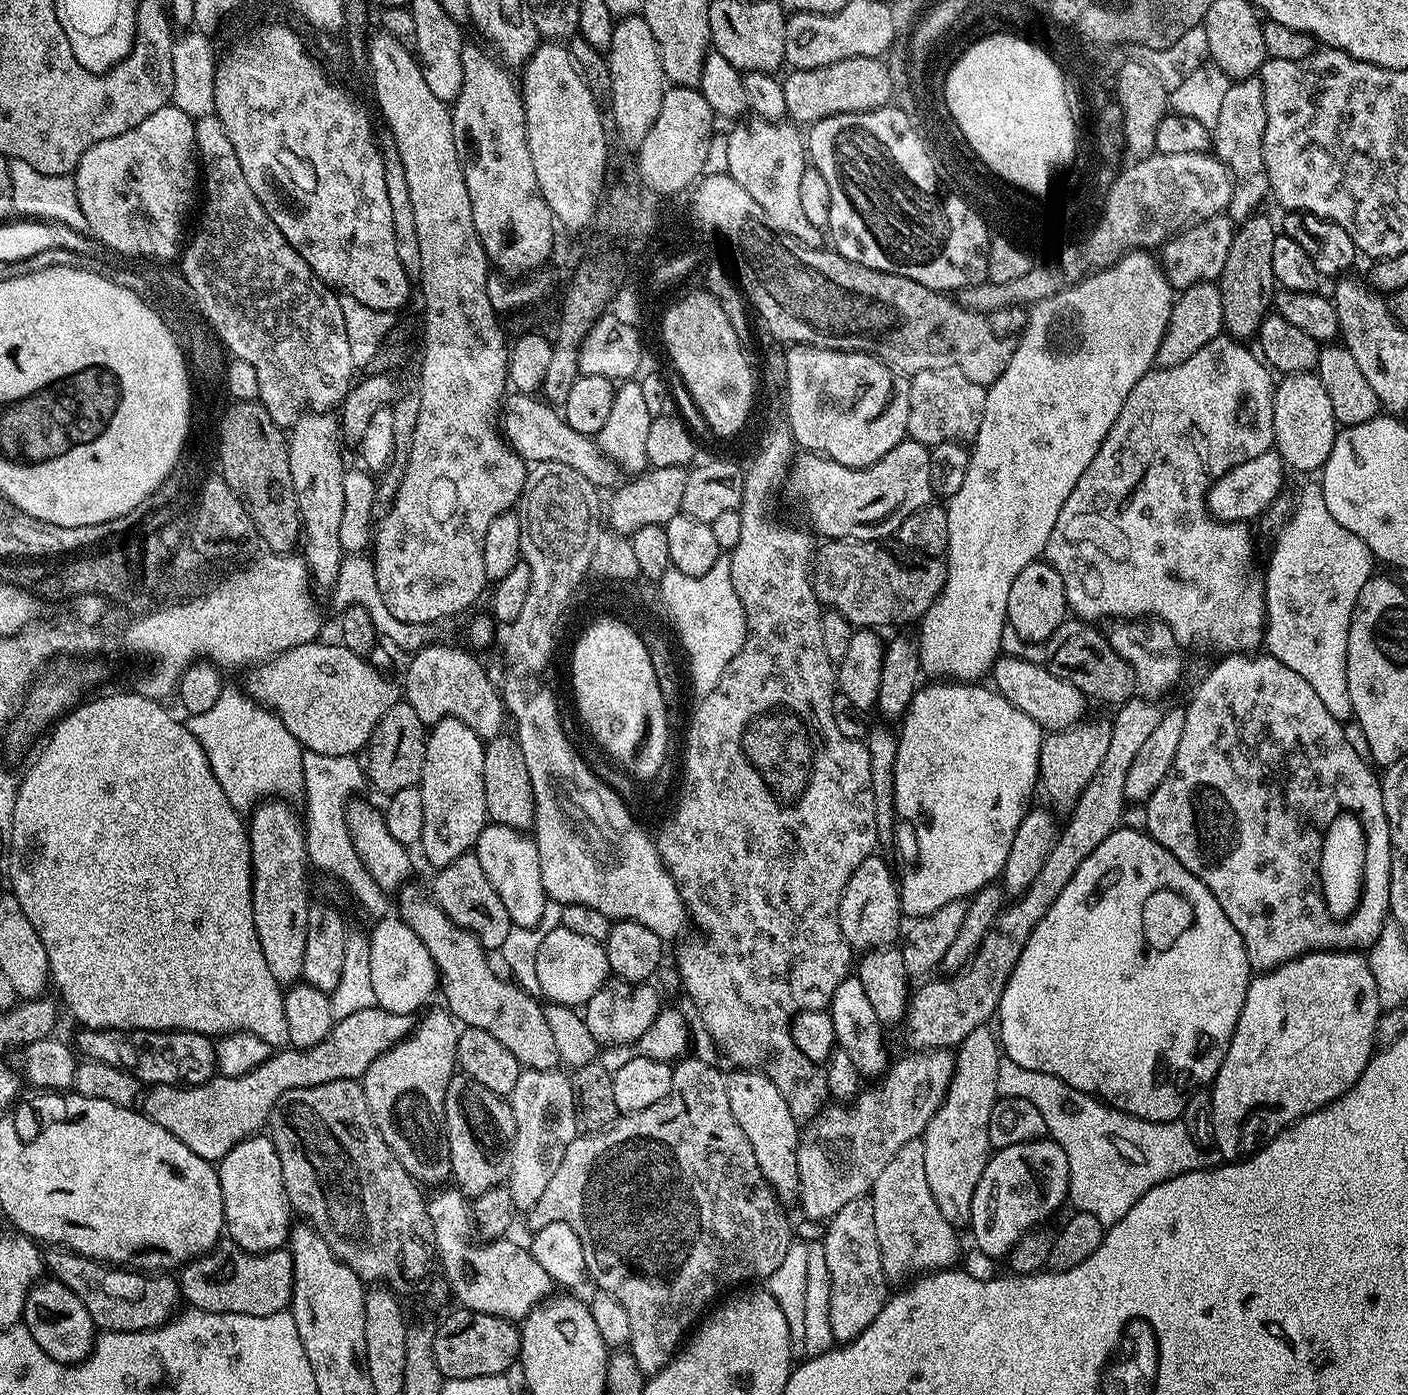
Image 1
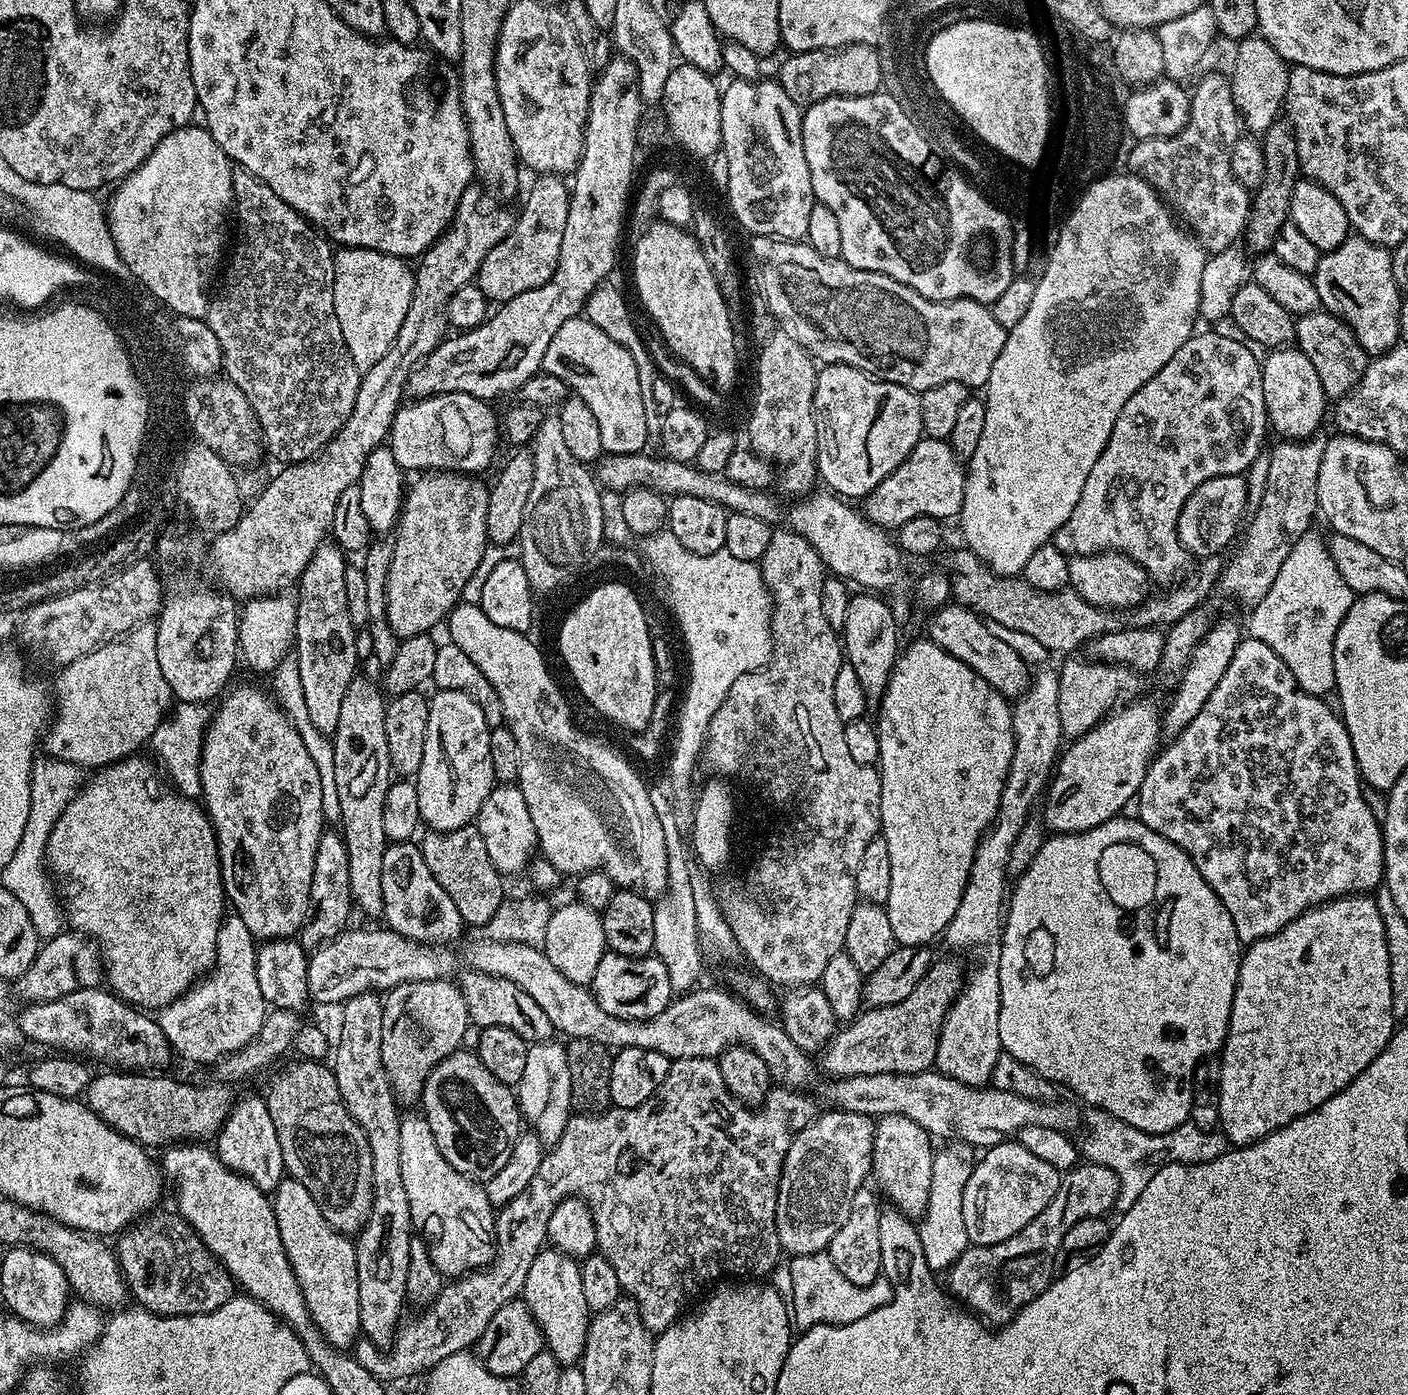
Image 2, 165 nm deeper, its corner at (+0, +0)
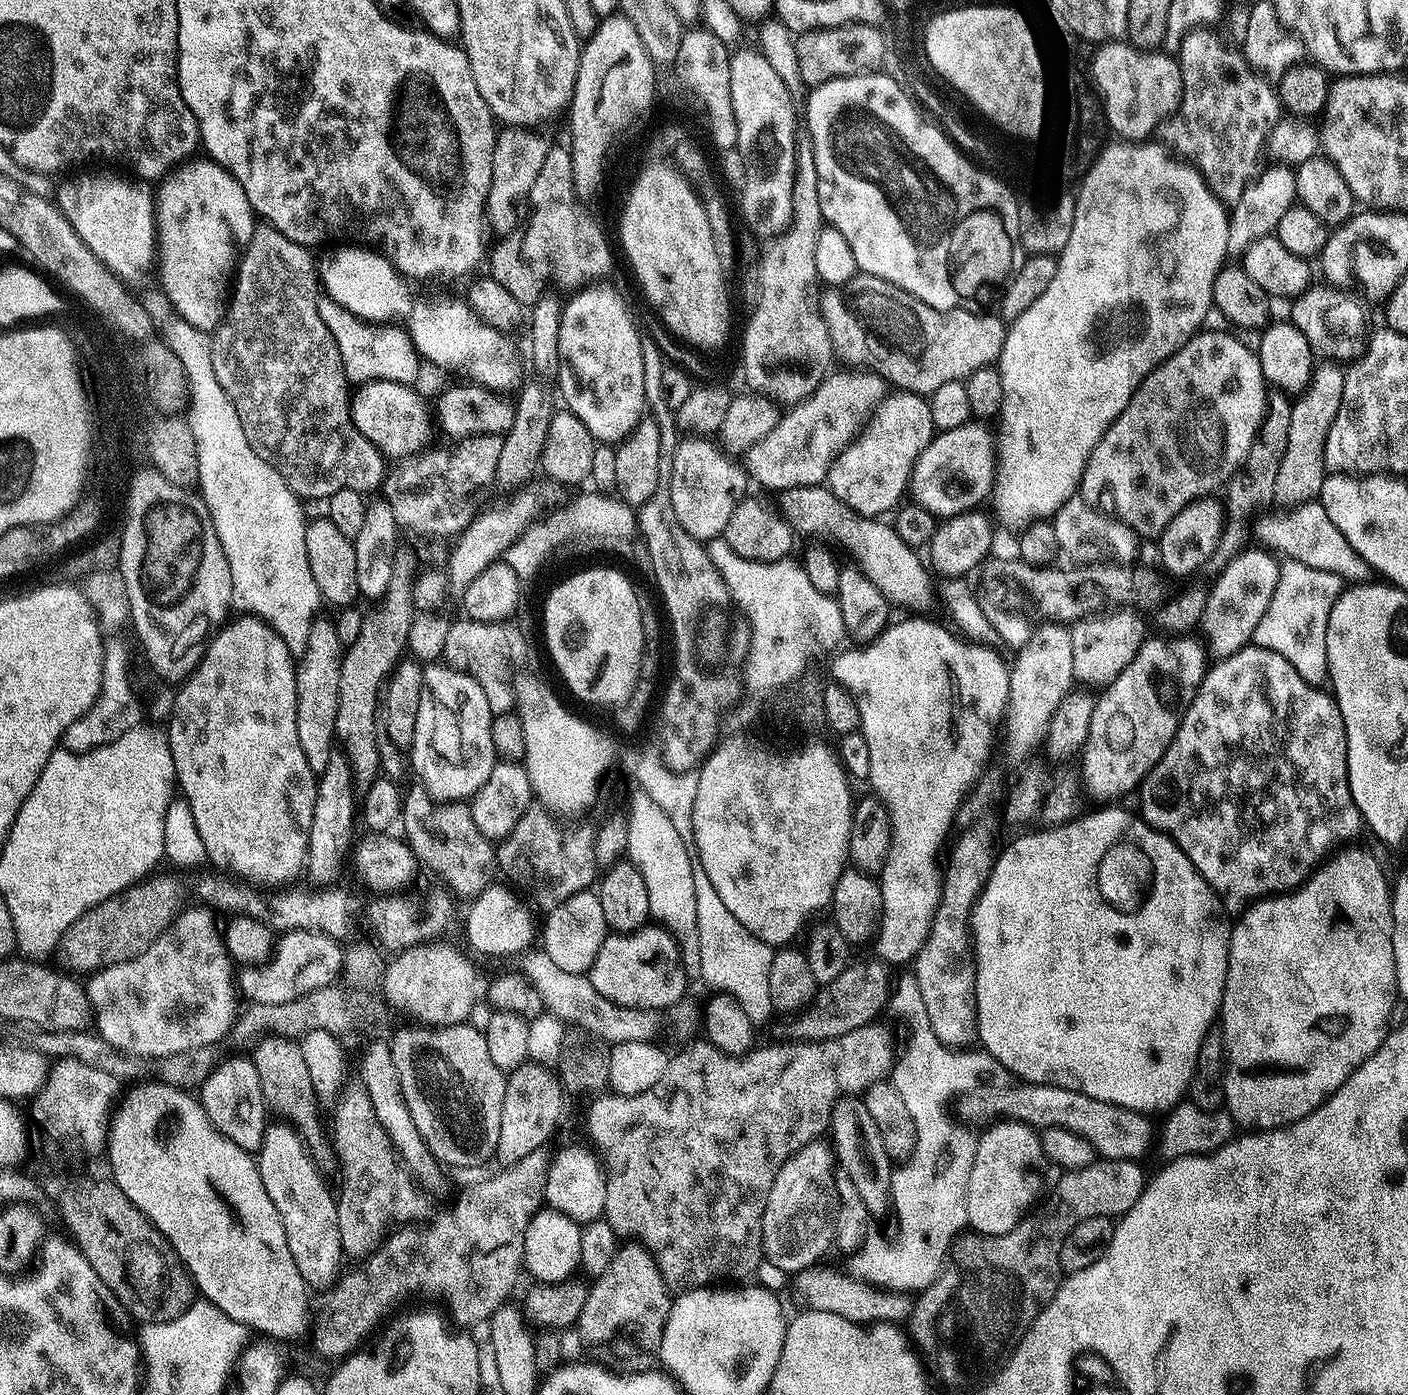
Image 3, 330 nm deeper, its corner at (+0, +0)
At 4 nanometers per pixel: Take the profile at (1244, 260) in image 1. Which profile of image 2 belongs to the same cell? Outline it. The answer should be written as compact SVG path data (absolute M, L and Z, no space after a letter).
M1277 118L1268 131L1263 133L1262 143L1264 145L1262 182L1254 190L1252 209L1248 212L1248 222L1242 233L1243 243L1247 251L1252 254L1267 253L1271 249L1278 230L1282 230L1282 226L1289 223L1290 194L1294 194L1294 186L1301 175L1294 130L1287 119Z

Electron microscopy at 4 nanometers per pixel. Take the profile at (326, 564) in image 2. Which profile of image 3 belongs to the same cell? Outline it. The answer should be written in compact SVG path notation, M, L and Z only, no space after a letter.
M319 619L313 625L311 638L307 642L307 650L298 658L296 666L296 689L298 690L298 742L302 742L302 750L306 754L306 762L310 762L310 770L321 773L330 762L330 754L334 750L336 740L336 719L338 718L338 682L340 681L340 662L342 649L338 642L338 634L334 634L334 623L331 619Z

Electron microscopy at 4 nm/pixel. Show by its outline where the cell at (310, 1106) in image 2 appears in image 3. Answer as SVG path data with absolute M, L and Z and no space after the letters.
M265 1034L255 1041L254 1047L256 1049L250 1052L250 1059L254 1070L258 1070L258 1082L262 1086L265 1105L271 1111L273 1108L281 1112L284 1115L281 1117L287 1118L297 1129L305 1133L314 1131L318 1102L310 1086L310 1074L306 1070L306 1061L302 1059L299 1043L285 1036Z

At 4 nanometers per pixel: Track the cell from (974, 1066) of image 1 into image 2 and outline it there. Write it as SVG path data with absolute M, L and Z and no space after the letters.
M1046 670L1037 671L1040 673L1029 679L1024 693L1015 697L1011 705L1012 732L1016 736L1014 754L1002 786L996 819L976 844L966 890L962 890L962 902L958 902L954 918L950 918L942 933L942 940L956 952L969 952L976 959L976 965L967 969L964 986L942 1022L934 1068L971 1088L983 1088L993 1079L1002 1055L998 1034L998 1014L1002 1006L1000 937L1002 905L1006 900L1004 887L1010 884L1010 846L1014 846L1018 830L1022 830L1028 817L1033 815L1035 808L1032 807L1035 804L1037 807L1038 801L1045 795L1062 751L1060 740L1065 739L1062 722L1058 722L1058 675L1055 671L1042 671Z

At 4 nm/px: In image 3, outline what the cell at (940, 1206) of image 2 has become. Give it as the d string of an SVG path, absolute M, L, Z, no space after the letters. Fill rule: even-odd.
M908 972L897 984L895 981L890 997L891 1010L900 1016L916 1016L908 1041L901 1052L899 1049L890 1073L899 1085L898 1095L912 1106L916 1131L912 1153L890 1172L890 1208L893 1213L896 1211L896 1237L889 1248L884 1248L883 1234L869 1231L864 1245L847 1257L846 1268L852 1280L895 1294L919 1294L932 1287L945 1267L956 1237L969 1227L968 1187L978 1136L952 1111L959 1104L997 1103L1014 1086L1014 1078L993 1056L942 1043L923 1016L924 1005L914 1002L920 994L916 976ZM975 1080L981 1085L968 1088ZM947 1148L952 1148L952 1156L940 1156Z

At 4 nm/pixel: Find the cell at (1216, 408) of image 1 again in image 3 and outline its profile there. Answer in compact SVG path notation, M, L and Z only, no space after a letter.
M1200 330L1140 383L1126 410L1102 434L1084 467L1079 495L1087 504L1096 504L1108 488L1119 519L1141 538L1159 538L1187 504L1211 497L1215 488L1223 489L1227 485L1254 442L1265 403L1266 381L1259 355L1247 349L1231 331Z

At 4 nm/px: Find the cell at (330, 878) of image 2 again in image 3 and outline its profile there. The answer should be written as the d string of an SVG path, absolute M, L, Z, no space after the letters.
M333 750L326 770L316 781L314 822L310 822L310 842L306 861L306 876L316 886L328 886L340 872L340 864L347 857L354 842L352 827L358 824L358 788L354 783L351 762L343 751Z

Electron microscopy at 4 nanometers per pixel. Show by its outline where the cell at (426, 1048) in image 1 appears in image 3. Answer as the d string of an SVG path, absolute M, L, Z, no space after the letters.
M444 942L415 944L414 947L407 948L405 952L395 953L384 965L383 999L389 1005L397 1004L398 1007L413 1012L420 1019L417 1021L424 1026L447 1026L465 1023L482 996L480 978L471 962L454 945L440 943Z

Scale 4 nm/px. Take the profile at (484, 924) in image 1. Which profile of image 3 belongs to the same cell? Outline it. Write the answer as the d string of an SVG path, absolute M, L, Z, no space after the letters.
M413 784L413 788L402 796L402 836L408 847L416 855L417 861L423 867L425 864L449 892L466 898L482 894L493 883L497 871L493 841L486 839L482 830L478 830L474 814L467 803L435 800L423 784Z

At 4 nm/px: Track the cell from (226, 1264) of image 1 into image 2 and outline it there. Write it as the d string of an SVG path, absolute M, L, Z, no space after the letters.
M160 1211L145 1215L139 1226L125 1230L115 1237L116 1261L119 1262L124 1280L128 1284L131 1299L156 1316L197 1316L203 1312L218 1310L218 1306L225 1304L234 1295L232 1275L179 1214Z

